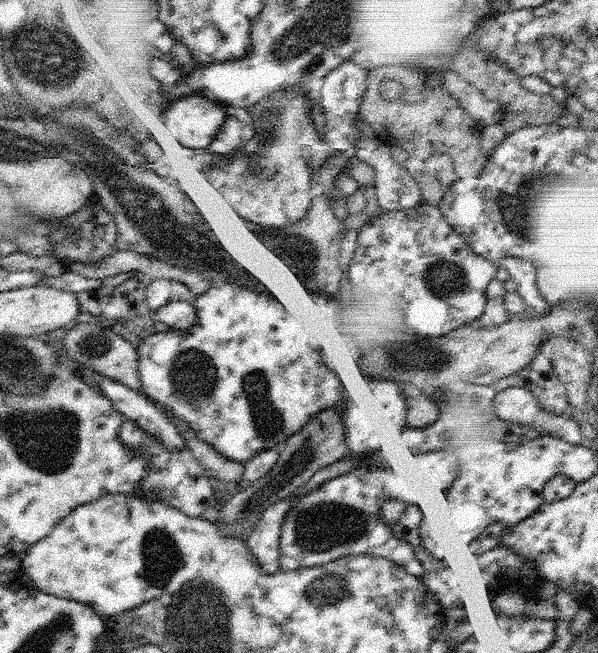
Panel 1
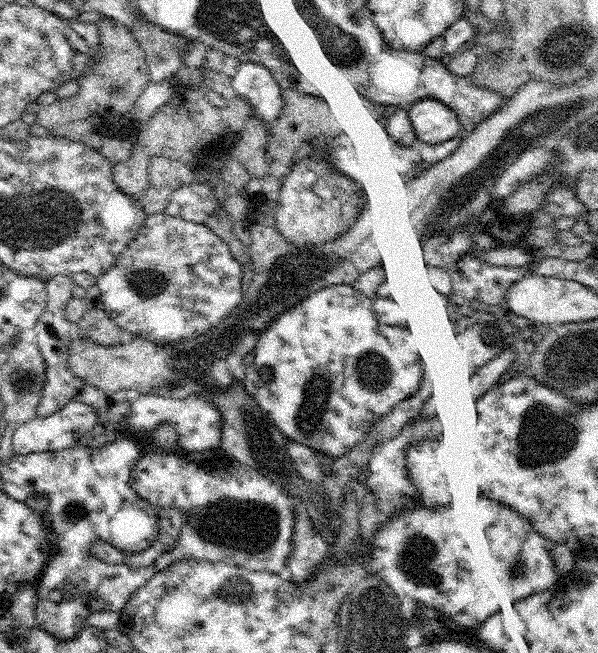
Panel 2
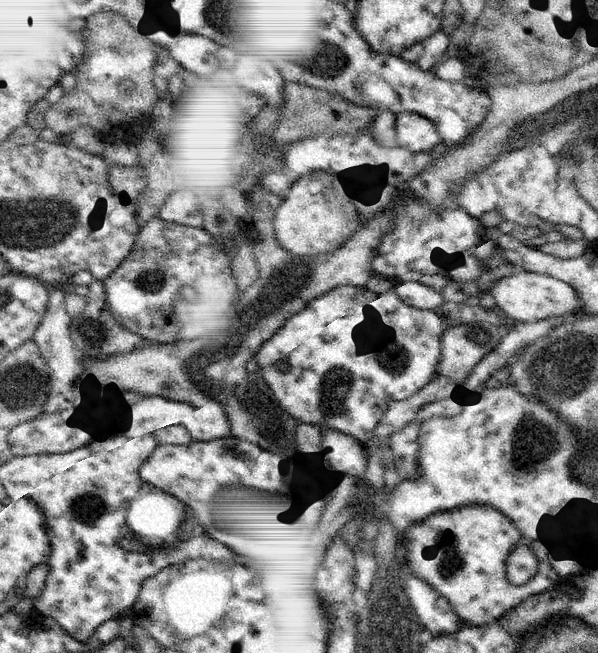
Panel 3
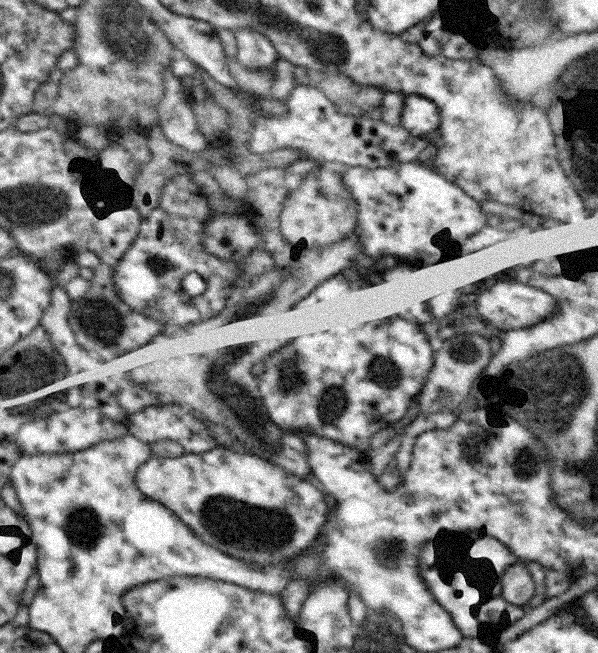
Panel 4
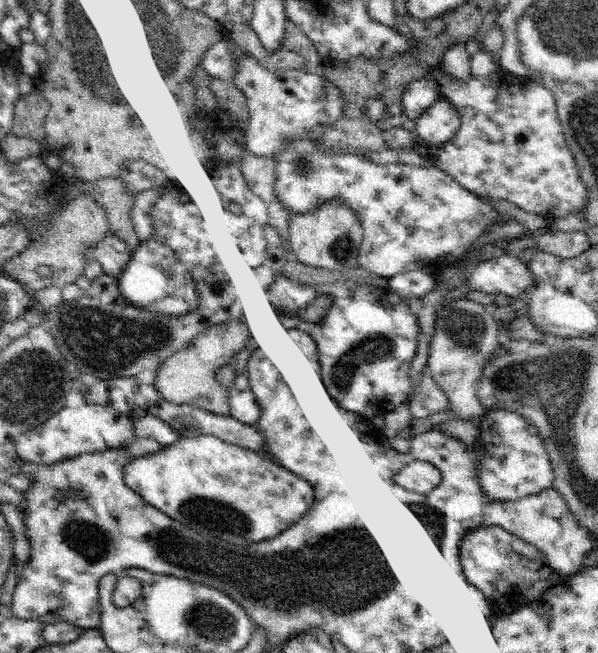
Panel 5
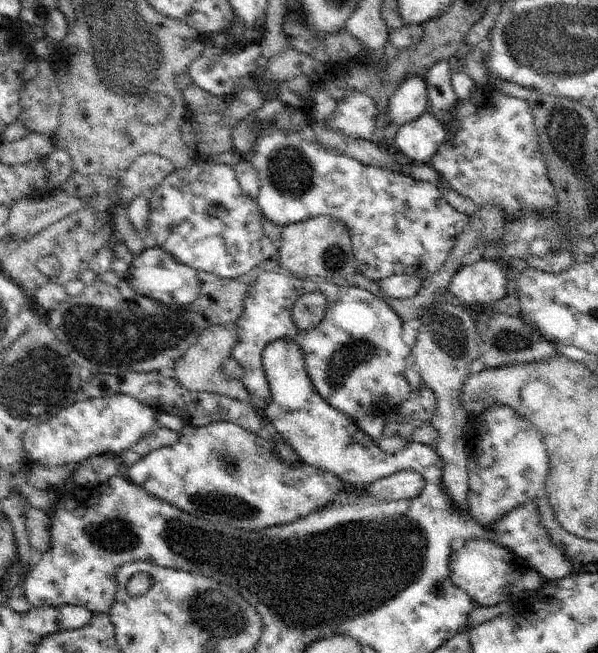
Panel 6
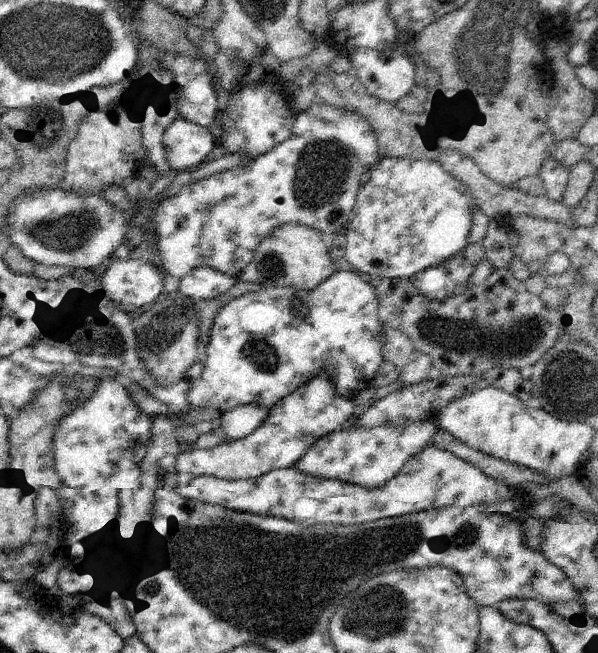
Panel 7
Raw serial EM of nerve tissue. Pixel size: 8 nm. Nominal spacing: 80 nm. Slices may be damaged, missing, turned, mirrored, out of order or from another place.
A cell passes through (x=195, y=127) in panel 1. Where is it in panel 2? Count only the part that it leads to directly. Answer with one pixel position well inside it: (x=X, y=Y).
(x=434, y=122)

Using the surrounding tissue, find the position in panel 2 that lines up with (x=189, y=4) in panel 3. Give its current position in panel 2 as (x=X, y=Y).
(x=183, y=4)

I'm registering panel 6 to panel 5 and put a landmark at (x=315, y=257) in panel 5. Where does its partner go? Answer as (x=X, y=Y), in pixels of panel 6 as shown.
(x=308, y=261)

